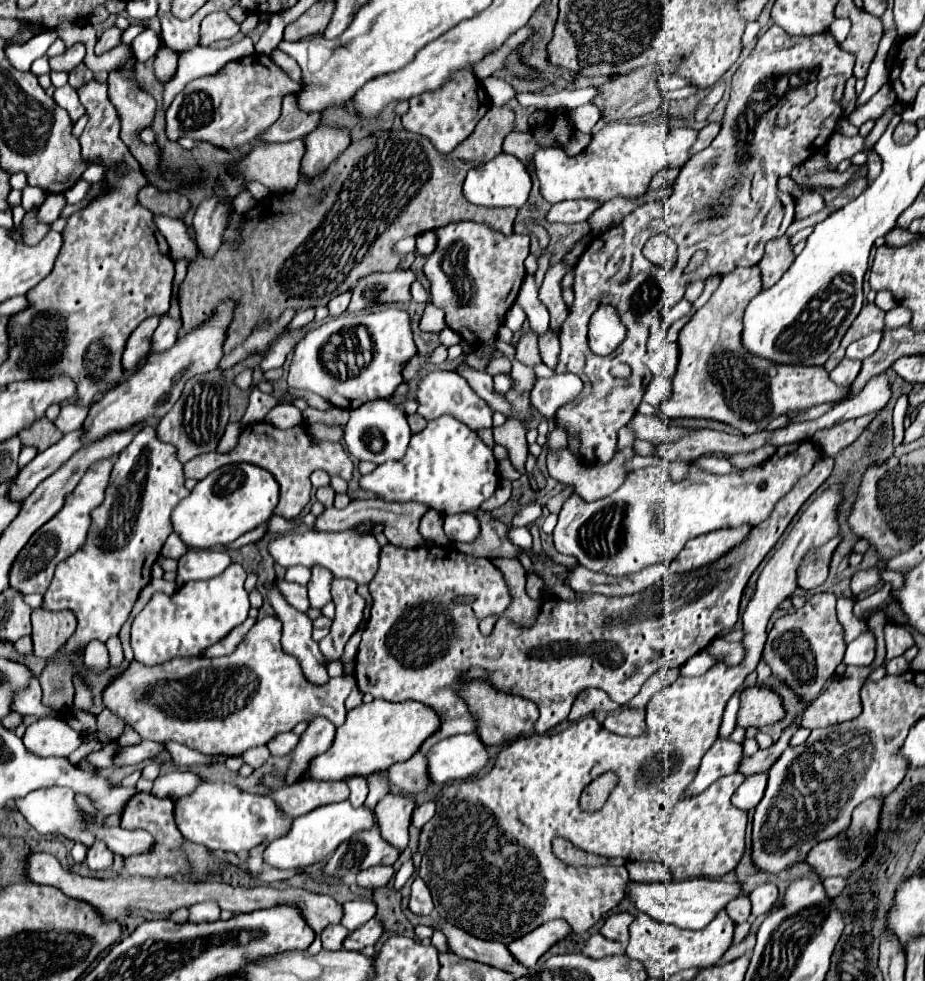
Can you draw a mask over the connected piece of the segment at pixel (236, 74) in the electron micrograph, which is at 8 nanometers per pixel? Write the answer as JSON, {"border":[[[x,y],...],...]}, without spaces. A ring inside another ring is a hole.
{"border":[[[247,56],[235,62],[225,64],[225,68],[213,76],[201,76],[191,80],[183,92],[179,92],[173,100],[173,104],[167,108],[167,138],[179,140],[181,136],[193,138],[193,140],[205,140],[215,146],[223,148],[235,148],[245,142],[255,140],[263,130],[267,130],[281,114],[281,100],[283,96],[297,92],[299,84],[293,82],[269,56]]]}

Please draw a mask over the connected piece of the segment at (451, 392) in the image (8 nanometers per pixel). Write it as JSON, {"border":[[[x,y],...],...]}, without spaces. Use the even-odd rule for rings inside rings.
{"border":[[[435,370],[429,372],[417,386],[417,414],[423,416],[425,420],[433,420],[437,416],[443,414],[451,414],[455,418],[459,418],[463,424],[467,424],[473,432],[481,430],[481,428],[491,428],[491,408],[487,406],[485,400],[481,400],[471,386],[467,384],[467,380],[463,380],[461,376],[457,376],[457,372],[445,372],[445,370]]]}

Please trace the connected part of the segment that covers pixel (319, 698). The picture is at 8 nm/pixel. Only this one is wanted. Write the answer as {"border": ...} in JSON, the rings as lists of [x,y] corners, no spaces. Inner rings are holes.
{"border":[[[275,616],[257,620],[237,650],[223,658],[175,658],[163,666],[143,666],[137,660],[131,662],[129,670],[113,680],[103,692],[103,704],[131,724],[141,738],[167,742],[175,740],[187,748],[193,748],[207,756],[241,756],[253,746],[267,744],[273,736],[289,732],[299,722],[309,722],[317,716],[331,720],[335,726],[345,722],[345,698],[355,688],[355,678],[333,678],[325,686],[313,686],[305,680],[299,662],[287,656],[281,648],[281,622]]]}

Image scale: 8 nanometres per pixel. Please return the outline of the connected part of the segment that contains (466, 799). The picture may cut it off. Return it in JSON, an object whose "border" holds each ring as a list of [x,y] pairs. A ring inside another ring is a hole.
{"border":[[[833,484],[821,496],[817,496],[801,514],[773,558],[765,564],[757,580],[757,592],[743,614],[743,644],[747,656],[739,666],[727,666],[721,662],[703,676],[679,676],[669,688],[663,688],[653,696],[653,700],[649,700],[645,718],[647,730],[637,738],[625,738],[607,732],[593,716],[585,716],[557,734],[533,734],[527,738],[519,736],[499,750],[491,772],[487,772],[485,776],[443,786],[443,790],[435,798],[437,812],[431,822],[421,828],[417,848],[417,852],[421,854],[419,878],[425,880],[425,884],[431,888],[435,910],[443,920],[463,928],[477,938],[503,944],[509,944],[555,918],[567,920],[575,934],[587,932],[605,912],[609,912],[623,900],[629,873],[624,866],[567,866],[551,852],[551,840],[555,836],[563,836],[577,848],[598,856],[623,856],[627,862],[653,861],[665,864],[673,872],[675,880],[721,878],[727,872],[735,870],[745,852],[747,812],[735,808],[731,804],[731,796],[745,778],[741,774],[723,776],[723,780],[717,780],[703,794],[689,800],[681,800],[681,794],[693,780],[703,752],[707,752],[707,748],[711,748],[711,744],[719,736],[719,724],[727,700],[737,688],[743,686],[745,676],[757,668],[767,638],[769,616],[775,612],[781,600],[789,598],[789,594],[795,592],[797,566],[801,564],[805,552],[823,546],[839,534],[837,510],[843,500],[841,488],[843,484]],[[605,772],[615,772],[619,778],[607,802],[597,812],[581,810],[581,792],[589,782]]]}

